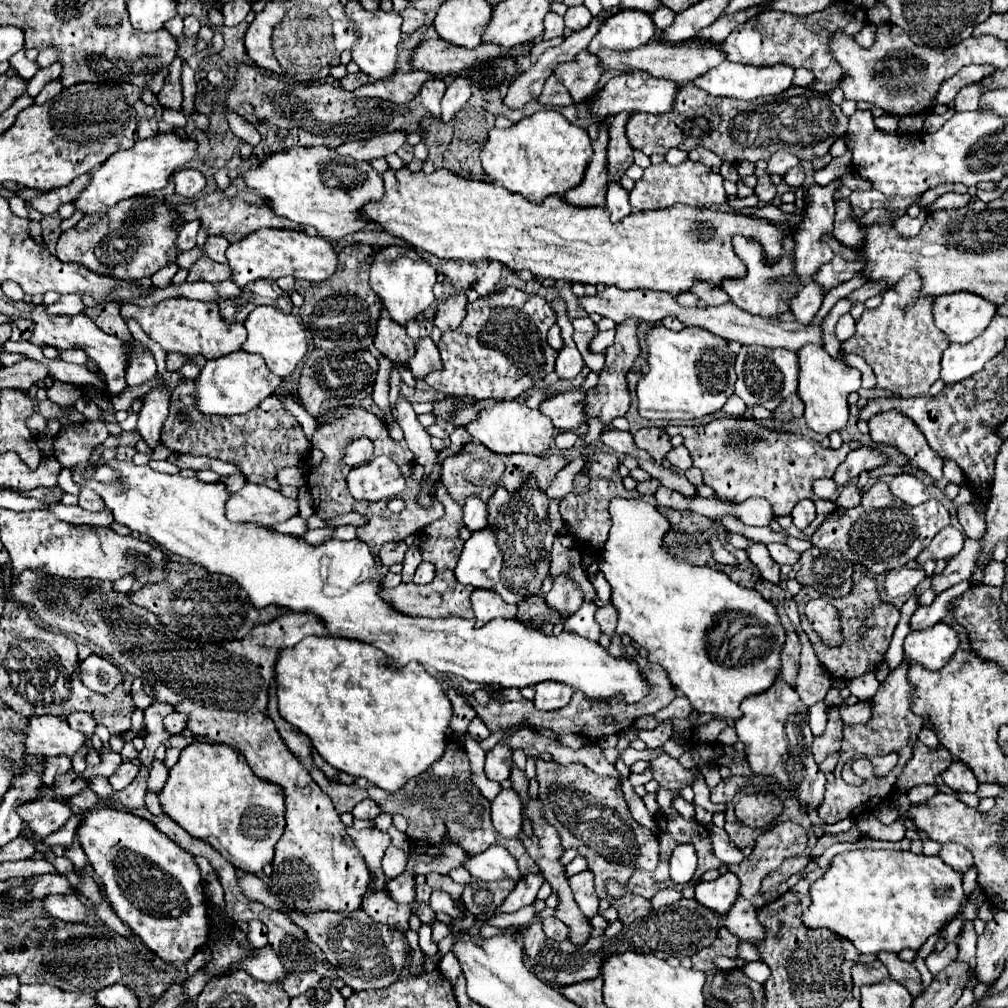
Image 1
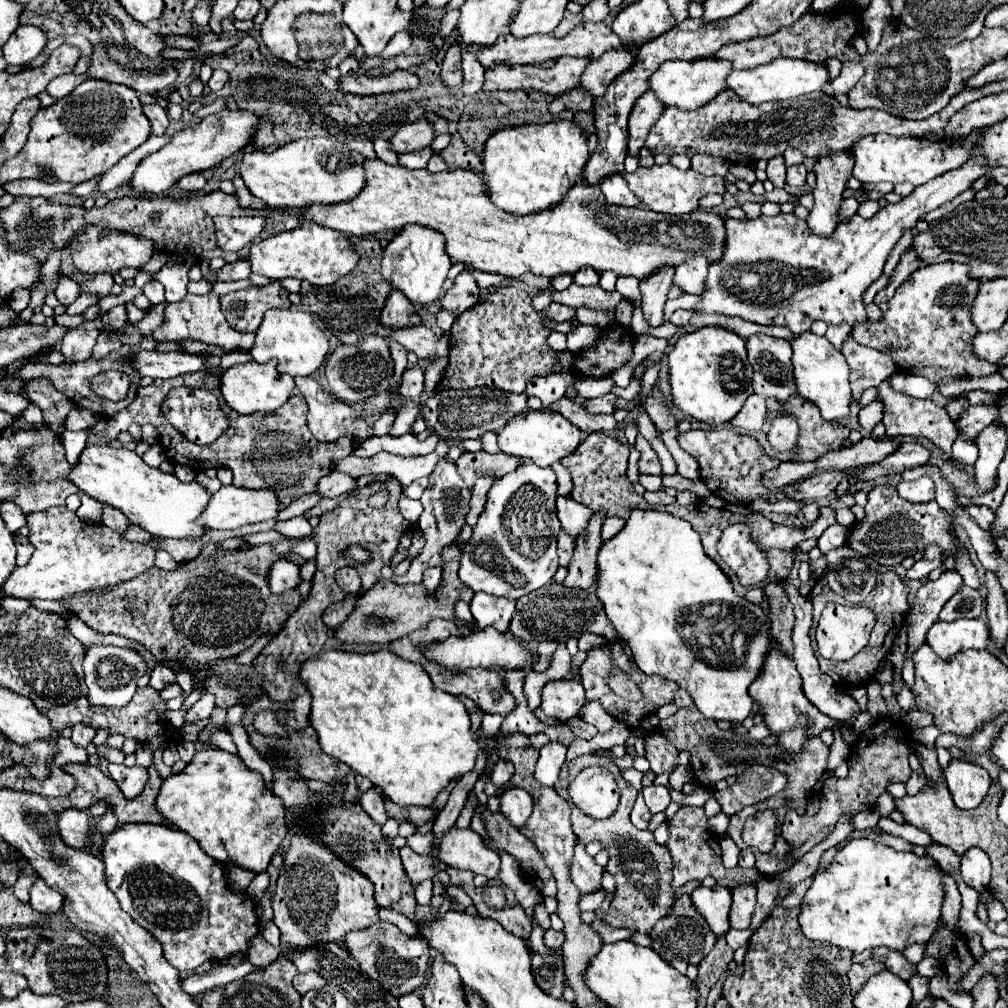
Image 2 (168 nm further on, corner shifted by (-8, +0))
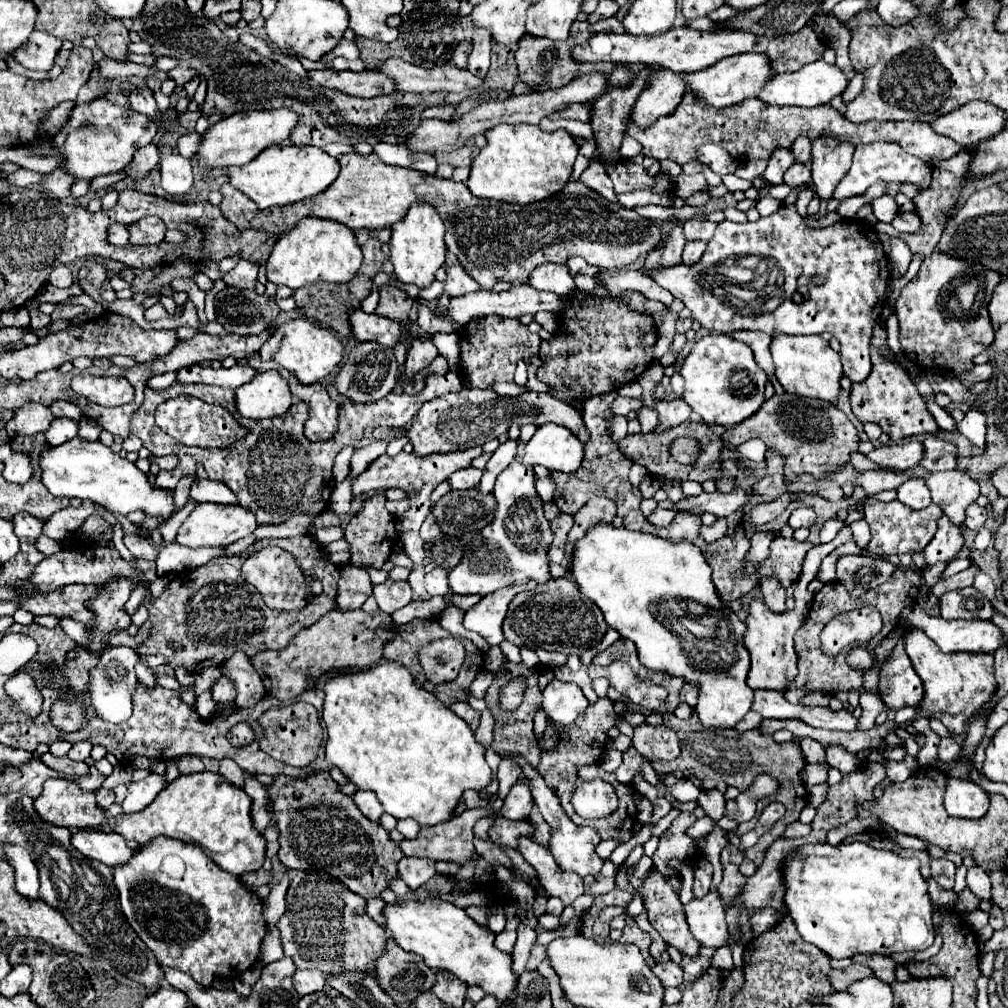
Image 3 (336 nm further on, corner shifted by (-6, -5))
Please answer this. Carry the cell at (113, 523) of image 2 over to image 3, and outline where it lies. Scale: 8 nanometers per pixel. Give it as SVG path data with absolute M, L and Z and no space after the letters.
M124 533L124 545L132 551L132 555L136 557L148 557L148 559L156 559L158 551L154 545L150 545L146 539L142 539L140 535L132 535L132 533Z

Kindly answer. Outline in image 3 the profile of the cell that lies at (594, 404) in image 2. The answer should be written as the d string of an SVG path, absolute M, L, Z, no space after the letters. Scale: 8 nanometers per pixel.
M616 397L614 403L610 405L610 413L614 415L628 415L630 411L636 411L642 407L642 401L640 399L630 399L630 397Z

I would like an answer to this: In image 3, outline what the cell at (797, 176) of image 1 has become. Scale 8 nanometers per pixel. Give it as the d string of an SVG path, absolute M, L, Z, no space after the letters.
M794 163L786 173L784 173L784 183L790 187L800 187L804 183L810 183L810 169L802 163Z

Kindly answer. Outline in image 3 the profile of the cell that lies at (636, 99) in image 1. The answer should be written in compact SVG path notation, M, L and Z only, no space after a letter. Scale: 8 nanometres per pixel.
M740 53L720 59L716 65L710 65L706 69L684 73L684 83L686 91L694 93L696 99L702 99L712 107L722 109L728 105L736 105L746 97L756 97L756 93L764 87L764 81L768 81L772 73L774 71L770 69L770 61L764 59L760 53Z

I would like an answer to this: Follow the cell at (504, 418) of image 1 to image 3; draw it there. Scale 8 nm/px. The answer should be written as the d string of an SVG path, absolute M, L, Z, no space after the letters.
M540 425L532 439L526 443L522 463L528 467L542 465L548 471L572 473L580 467L584 445L560 425Z

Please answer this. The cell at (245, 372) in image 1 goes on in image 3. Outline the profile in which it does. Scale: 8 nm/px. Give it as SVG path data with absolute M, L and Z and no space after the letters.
M278 371L256 373L256 377L236 389L236 409L246 419L272 419L288 411L292 393Z

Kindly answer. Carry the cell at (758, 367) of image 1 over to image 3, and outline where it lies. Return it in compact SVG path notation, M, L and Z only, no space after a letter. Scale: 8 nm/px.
M736 331L732 337L736 341L746 343L752 349L754 359L762 367L762 371L768 377L774 377L774 363L772 363L772 355L770 355L772 337L768 337L766 333L756 333L756 331Z

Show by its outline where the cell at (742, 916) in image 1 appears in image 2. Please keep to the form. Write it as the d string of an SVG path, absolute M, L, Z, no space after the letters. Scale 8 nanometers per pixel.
M742 884L732 888L732 908L730 908L730 928L750 928L750 918L756 906L756 886Z

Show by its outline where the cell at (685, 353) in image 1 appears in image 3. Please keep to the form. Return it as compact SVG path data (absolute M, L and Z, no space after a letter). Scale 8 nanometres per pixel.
M728 335L702 337L682 361L680 375L684 377L684 401L708 425L738 425L762 405L766 377L760 373L748 345Z

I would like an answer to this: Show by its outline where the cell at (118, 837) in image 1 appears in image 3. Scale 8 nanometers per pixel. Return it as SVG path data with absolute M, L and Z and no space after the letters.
M154 837L146 845L138 845L126 863L114 867L114 885L130 927L152 949L162 967L180 969L196 983L210 987L214 979L234 979L254 965L266 935L262 899L254 891L248 891L238 877L208 859L200 847L168 837Z

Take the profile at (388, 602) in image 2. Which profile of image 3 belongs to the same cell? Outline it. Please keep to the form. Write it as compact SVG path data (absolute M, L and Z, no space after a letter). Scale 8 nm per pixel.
M364 609L340 613L330 611L320 621L298 633L284 649L280 651L264 651L252 659L254 669L264 681L264 687L270 695L278 699L294 699L306 689L306 677L318 677L330 669L340 667L358 667L368 669L382 661L382 649L388 639L398 637L398 625L390 615L366 613Z

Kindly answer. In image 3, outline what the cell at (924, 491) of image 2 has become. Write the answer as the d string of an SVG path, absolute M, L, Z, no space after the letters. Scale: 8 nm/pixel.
M908 479L896 491L898 491L898 499L912 509L924 509L932 503L930 493L922 479Z

